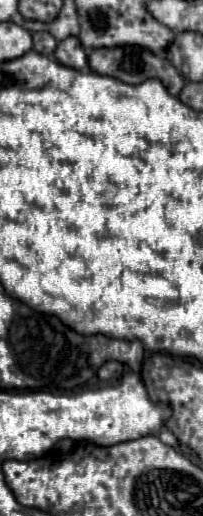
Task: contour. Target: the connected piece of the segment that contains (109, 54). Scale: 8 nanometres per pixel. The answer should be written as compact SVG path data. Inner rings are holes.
M115 47L115 49L95 49L91 51L89 55L89 67L99 73L99 75L109 75L109 77L115 77L123 83L143 83L145 79L159 79L165 89L171 93L171 95L179 95L179 91L183 89L185 81L183 77L177 73L177 69L173 69L171 61L167 61L165 57L159 57L159 55L153 55L151 51L147 49L141 49L141 47Z

